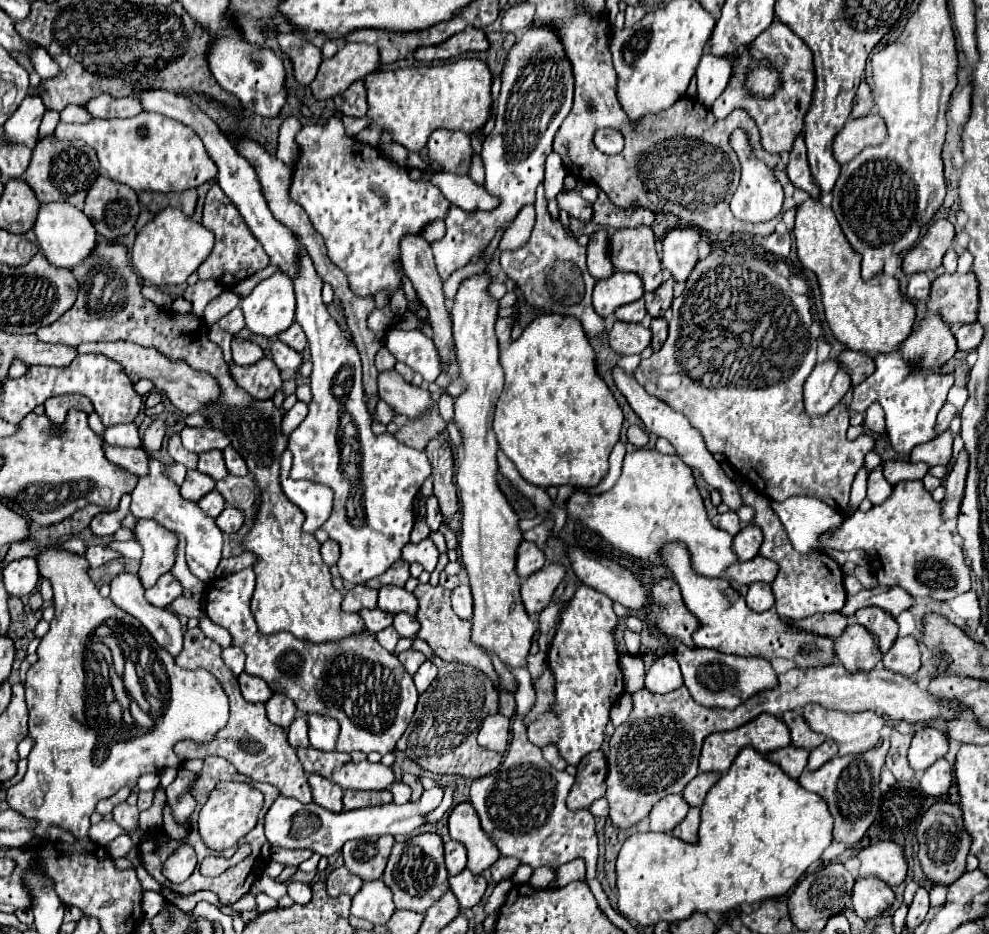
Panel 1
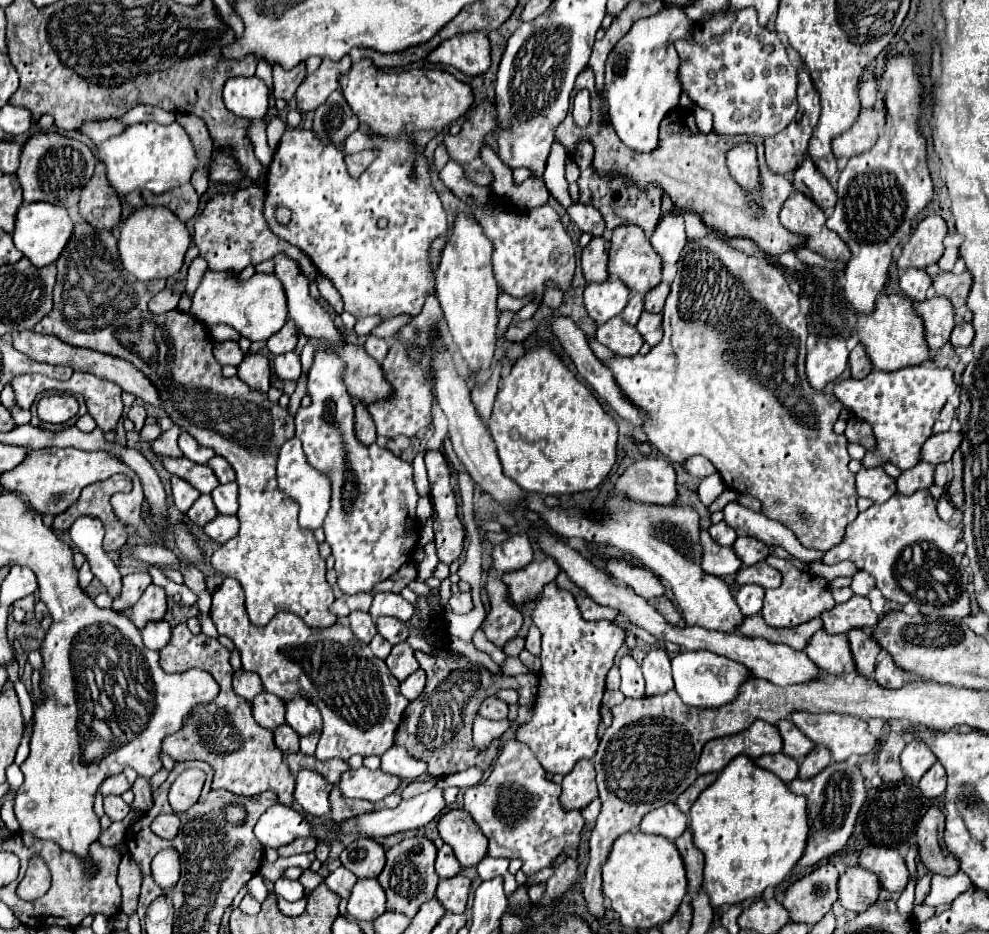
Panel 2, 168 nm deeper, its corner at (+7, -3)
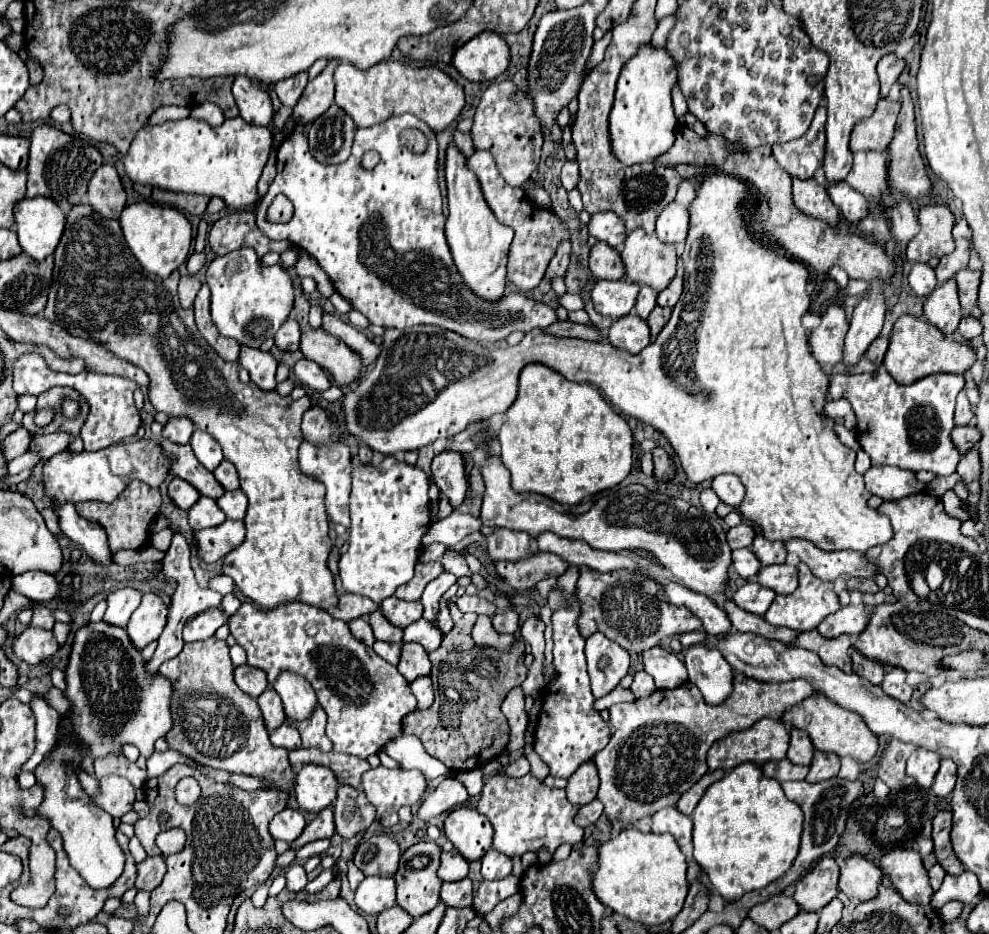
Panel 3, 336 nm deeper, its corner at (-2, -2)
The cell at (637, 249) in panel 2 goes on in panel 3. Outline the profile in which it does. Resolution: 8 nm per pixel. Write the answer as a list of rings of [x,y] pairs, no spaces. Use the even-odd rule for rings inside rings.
[[[631,231],[621,251],[627,281],[655,287],[663,291],[675,277],[677,253],[675,245],[663,243],[645,231]]]

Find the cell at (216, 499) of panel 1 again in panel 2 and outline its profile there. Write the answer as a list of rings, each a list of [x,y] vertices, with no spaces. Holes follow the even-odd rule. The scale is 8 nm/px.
[[[204,494],[204,496],[200,496],[200,498],[192,504],[192,508],[190,508],[186,514],[188,514],[188,518],[190,518],[194,524],[204,526],[204,524],[208,524],[212,518],[216,518],[218,510],[216,510],[210,494]]]

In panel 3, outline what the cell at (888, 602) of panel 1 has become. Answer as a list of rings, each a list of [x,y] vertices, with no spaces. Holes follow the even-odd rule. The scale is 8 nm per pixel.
[[[847,605],[841,607],[837,613],[829,615],[819,627],[817,631],[821,633],[821,637],[825,635],[827,639],[839,637],[839,635],[859,635],[865,629],[867,623],[867,615],[865,615],[865,605]]]

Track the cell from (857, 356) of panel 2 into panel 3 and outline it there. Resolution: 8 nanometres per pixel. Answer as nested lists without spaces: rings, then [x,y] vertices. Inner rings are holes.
[[[877,337],[877,339],[869,345],[869,351],[867,351],[865,355],[867,355],[875,365],[881,365],[883,359],[885,359],[887,347],[889,347],[889,337]]]

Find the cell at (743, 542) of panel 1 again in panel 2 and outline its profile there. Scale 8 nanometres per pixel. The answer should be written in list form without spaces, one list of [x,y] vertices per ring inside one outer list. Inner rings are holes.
[[[738,536],[732,548],[744,566],[752,566],[756,562],[762,562],[770,554],[768,546],[762,540],[752,538],[752,536]]]

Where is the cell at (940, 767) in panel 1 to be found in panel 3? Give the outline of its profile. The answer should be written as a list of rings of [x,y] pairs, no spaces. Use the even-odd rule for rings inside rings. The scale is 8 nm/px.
[[[941,759],[941,767],[935,775],[935,783],[933,783],[933,793],[937,797],[947,797],[953,787],[955,787],[955,779],[957,779],[957,767],[951,759]]]

